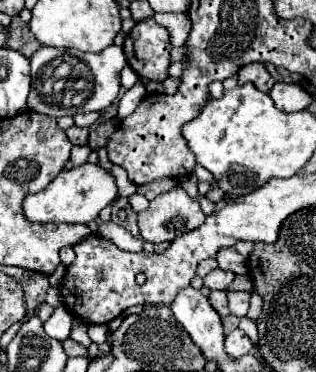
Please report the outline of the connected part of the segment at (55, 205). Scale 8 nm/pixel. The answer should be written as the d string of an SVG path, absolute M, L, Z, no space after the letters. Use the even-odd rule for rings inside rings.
M82 164L72 170L60 172L44 190L36 194L28 194L22 202L24 218L32 224L88 224L98 218L100 210L106 208L118 196L118 188L114 176L96 164Z

